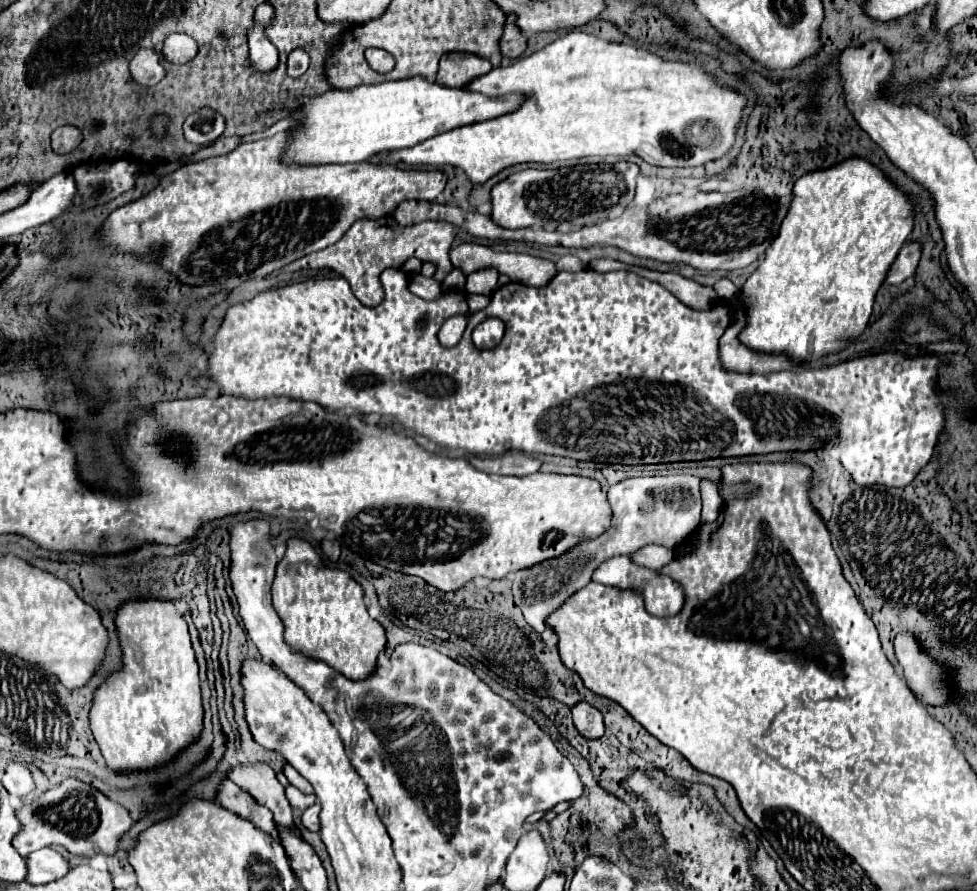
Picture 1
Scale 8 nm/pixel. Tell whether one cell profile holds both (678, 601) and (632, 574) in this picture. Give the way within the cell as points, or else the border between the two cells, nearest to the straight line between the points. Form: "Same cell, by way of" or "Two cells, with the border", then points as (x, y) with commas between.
Same cell, by way of (669, 584)

